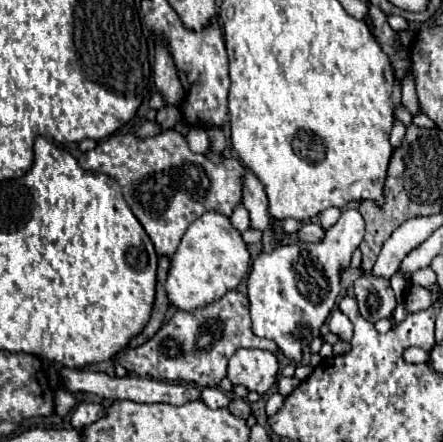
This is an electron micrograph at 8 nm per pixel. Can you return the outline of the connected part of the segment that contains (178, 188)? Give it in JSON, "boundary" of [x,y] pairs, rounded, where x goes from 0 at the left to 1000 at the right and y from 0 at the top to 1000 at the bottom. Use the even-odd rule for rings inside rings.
{"boundary":[[[391,292],[332,314],[269,301],[251,305],[223,319],[210,342],[187,346],[178,373],[196,387],[264,405],[296,477],[341,536],[350,568],[377,581],[395,572],[422,514],[463,477],[526,482],[530,464],[544,455],[544,396],[553,387],[540,360],[512,355],[485,373],[463,360],[463,351],[436,346],[418,310]]]}

